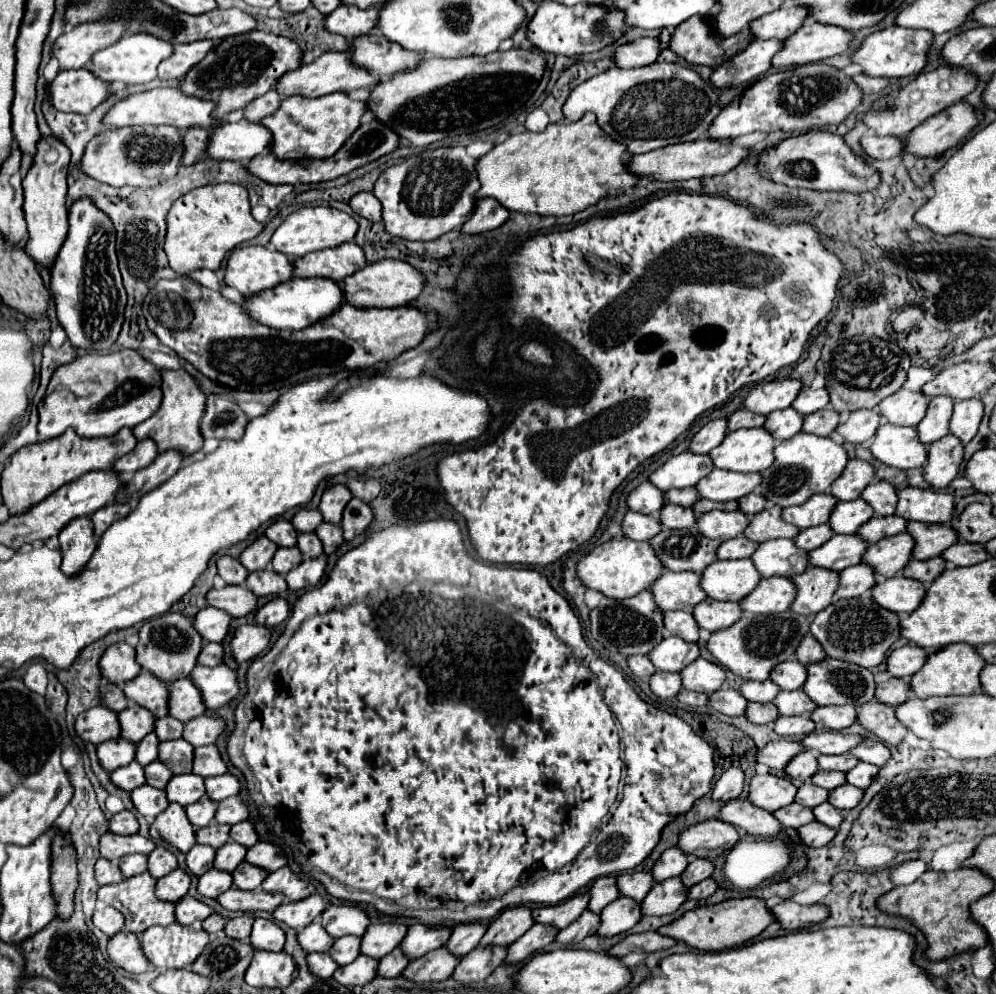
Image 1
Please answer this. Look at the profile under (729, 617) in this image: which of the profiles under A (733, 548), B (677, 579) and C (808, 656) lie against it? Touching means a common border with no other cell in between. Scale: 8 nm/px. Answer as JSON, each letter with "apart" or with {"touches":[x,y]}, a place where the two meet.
{"A":"apart","B":{"touches":[698,602]},"C":"apart"}

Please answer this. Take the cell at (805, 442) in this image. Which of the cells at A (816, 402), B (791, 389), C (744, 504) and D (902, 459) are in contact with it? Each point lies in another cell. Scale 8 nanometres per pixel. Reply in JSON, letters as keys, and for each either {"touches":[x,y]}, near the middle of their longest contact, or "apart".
{"A":"apart","B":"apart","C":{"touches":[761,496]},"D":"apart"}

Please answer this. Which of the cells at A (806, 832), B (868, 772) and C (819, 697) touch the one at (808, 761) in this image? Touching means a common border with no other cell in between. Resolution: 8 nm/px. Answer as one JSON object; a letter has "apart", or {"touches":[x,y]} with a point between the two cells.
{"A":"apart","B":"apart","C":"apart"}

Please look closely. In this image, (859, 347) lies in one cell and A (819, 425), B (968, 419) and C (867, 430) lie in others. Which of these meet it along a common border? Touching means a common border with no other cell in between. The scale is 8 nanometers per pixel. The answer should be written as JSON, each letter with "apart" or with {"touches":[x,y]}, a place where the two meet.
{"A":{"touches":[835,410]},"B":"apart","C":{"touches":[862,409]}}

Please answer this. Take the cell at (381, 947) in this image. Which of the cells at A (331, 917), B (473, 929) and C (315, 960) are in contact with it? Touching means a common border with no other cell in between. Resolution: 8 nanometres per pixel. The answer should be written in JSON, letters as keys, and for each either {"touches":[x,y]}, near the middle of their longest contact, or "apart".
{"A":{"touches":[366,929]},"B":"apart","C":"apart"}

